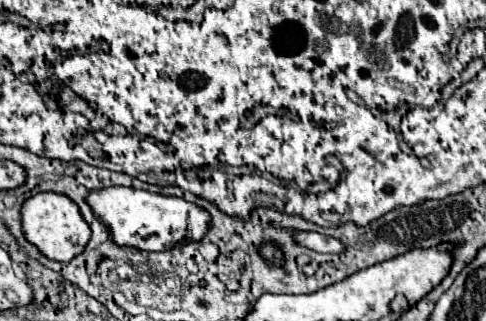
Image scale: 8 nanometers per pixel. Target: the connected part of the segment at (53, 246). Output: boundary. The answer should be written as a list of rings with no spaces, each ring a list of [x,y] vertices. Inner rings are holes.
[[[38,193],[22,205],[22,231],[44,257],[62,263],[80,255],[90,239],[90,229],[84,223],[78,207],[68,197],[58,193]]]

